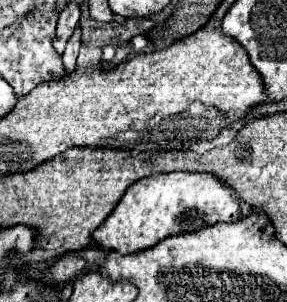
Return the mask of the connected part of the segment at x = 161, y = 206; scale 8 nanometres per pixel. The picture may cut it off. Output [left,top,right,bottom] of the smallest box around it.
[92,173,242,253]

